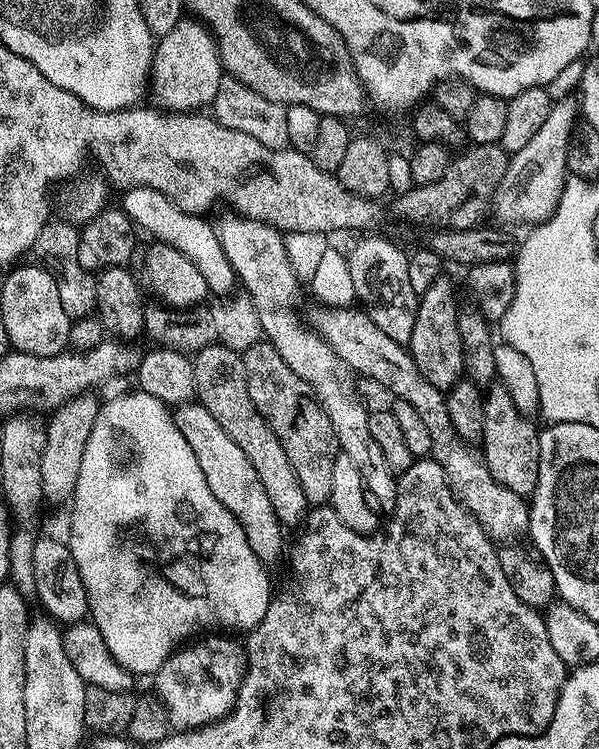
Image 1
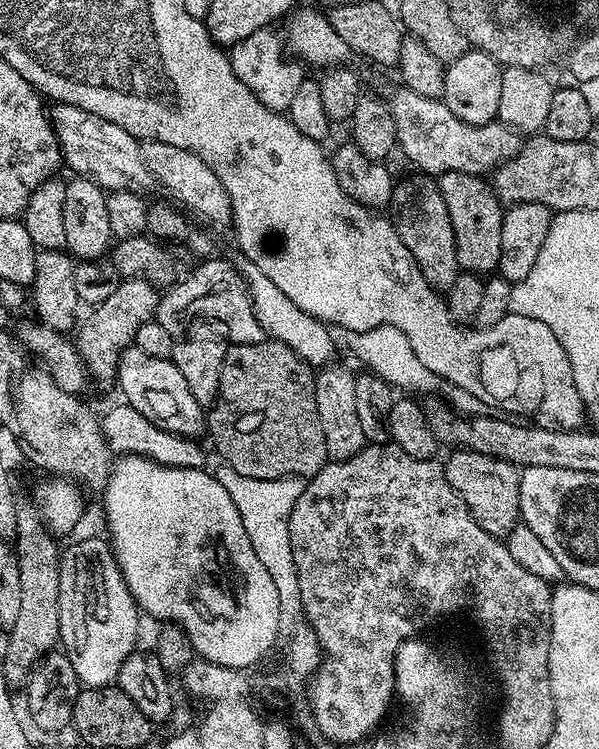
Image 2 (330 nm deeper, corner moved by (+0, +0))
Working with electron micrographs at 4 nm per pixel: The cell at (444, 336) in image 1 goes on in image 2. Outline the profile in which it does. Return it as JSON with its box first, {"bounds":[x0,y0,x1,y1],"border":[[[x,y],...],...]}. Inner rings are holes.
{"bounds":[390,174,462,294],"border":[[[427,174],[415,175],[393,187],[390,219],[398,238],[402,238],[406,250],[410,250],[414,262],[418,262],[422,278],[426,278],[437,292],[447,294],[462,271],[454,242],[454,226],[450,226],[450,213],[446,210],[446,198],[442,198],[439,183]]]}

